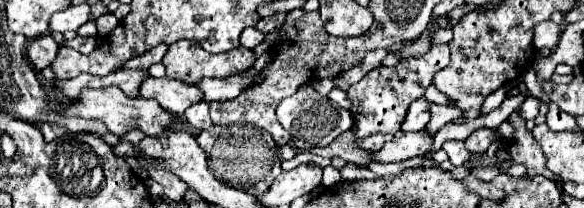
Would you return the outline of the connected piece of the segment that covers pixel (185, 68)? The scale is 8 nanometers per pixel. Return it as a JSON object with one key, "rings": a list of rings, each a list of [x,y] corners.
{"rings":[[[175,41],[169,45],[167,53],[162,59],[165,65],[166,76],[170,79],[179,79],[187,85],[197,85],[201,79],[205,77],[215,77],[215,79],[223,79],[223,77],[231,77],[231,75],[239,75],[245,69],[249,69],[255,63],[255,53],[247,47],[237,47],[231,49],[227,53],[219,53],[219,55],[211,55],[207,53],[203,47],[199,47],[199,43],[191,43],[191,41]]]}

